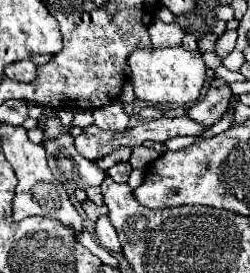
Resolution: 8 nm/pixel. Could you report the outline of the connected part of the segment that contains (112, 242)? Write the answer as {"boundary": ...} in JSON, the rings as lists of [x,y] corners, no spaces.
{"boundary":[[[102,216],[98,222],[96,222],[96,240],[110,252],[114,254],[120,254],[122,248],[120,248],[120,242],[118,242],[118,234],[114,230],[114,226],[110,224],[108,216]]]}

